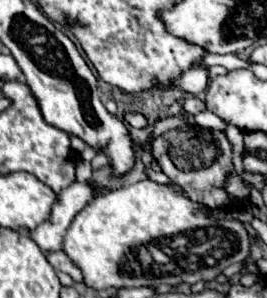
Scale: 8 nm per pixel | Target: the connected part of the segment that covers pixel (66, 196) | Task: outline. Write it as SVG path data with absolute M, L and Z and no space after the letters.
M73 182L71 186L57 194L59 200L53 206L49 220L29 232L29 236L37 242L37 246L43 252L57 252L63 248L63 236L71 220L79 210L83 210L93 200L93 194L95 188L85 182Z

